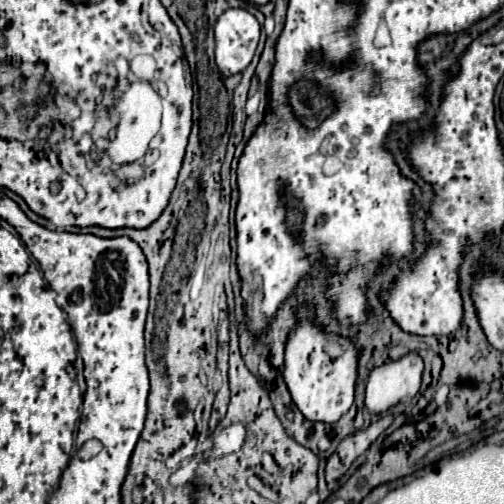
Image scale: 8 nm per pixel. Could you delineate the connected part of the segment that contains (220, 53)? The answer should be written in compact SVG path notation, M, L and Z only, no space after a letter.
M228 8L214 24L216 66L222 76L242 72L254 58L260 38L258 20L244 8Z

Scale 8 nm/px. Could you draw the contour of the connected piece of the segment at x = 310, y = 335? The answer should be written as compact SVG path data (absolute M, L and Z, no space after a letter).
M312 306L298 308L298 326L290 332L286 344L284 380L292 394L294 404L308 420L338 422L354 402L358 350L352 340L338 334L326 334L312 320Z

